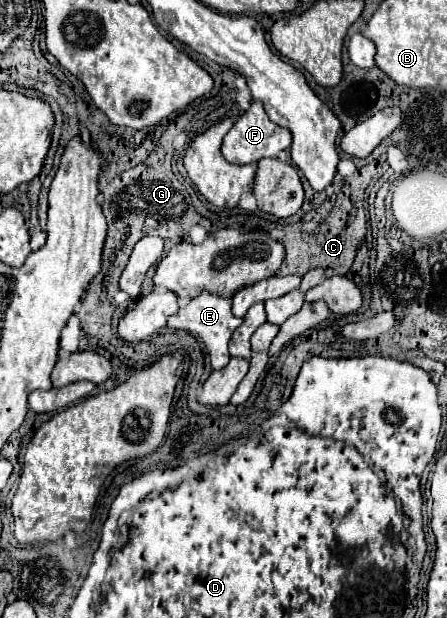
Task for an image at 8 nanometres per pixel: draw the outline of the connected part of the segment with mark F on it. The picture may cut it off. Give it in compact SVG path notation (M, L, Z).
M251 102L249 110L239 116L239 120L233 124L233 128L225 134L221 152L227 162L231 164L249 164L249 162L259 162L261 158L275 158L279 152L287 150L291 146L291 132L287 128L277 126L275 122L269 120L269 116L263 110L261 102Z

